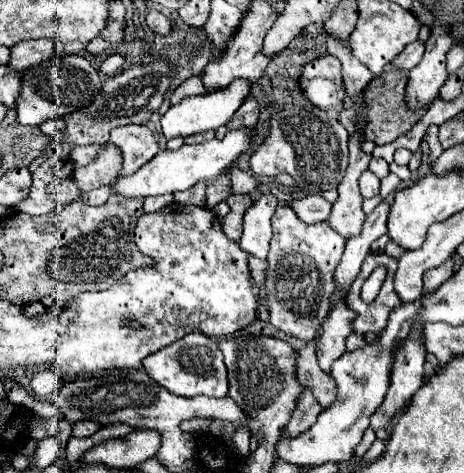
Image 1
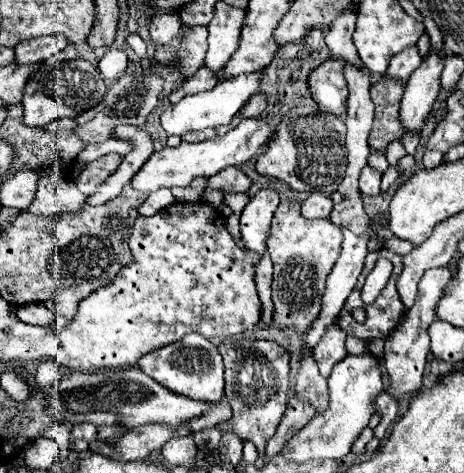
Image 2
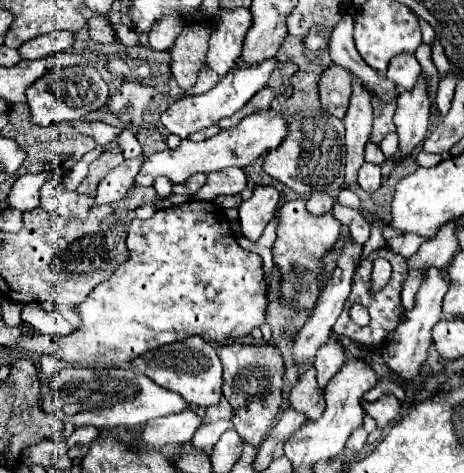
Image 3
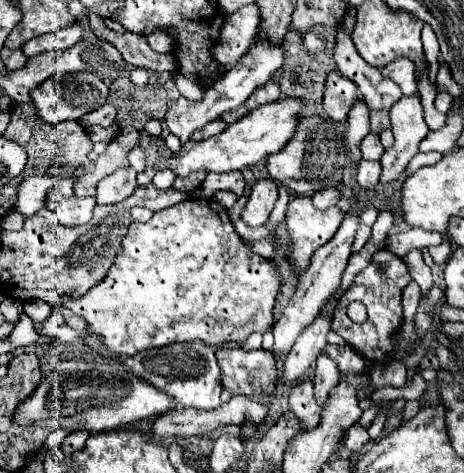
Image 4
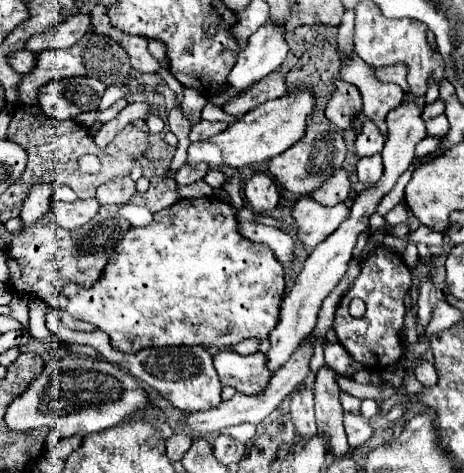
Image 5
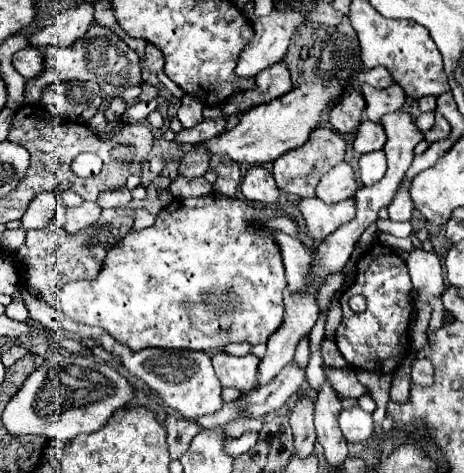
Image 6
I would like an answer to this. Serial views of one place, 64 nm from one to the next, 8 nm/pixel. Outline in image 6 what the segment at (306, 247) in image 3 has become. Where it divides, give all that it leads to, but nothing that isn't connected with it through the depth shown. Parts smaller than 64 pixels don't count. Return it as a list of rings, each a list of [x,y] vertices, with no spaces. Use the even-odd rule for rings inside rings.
[[[304,198],[298,204],[300,212],[304,214],[306,226],[312,238],[326,238],[336,232],[342,224],[352,220],[356,212],[356,198],[342,200],[338,204],[324,204],[320,198]]]

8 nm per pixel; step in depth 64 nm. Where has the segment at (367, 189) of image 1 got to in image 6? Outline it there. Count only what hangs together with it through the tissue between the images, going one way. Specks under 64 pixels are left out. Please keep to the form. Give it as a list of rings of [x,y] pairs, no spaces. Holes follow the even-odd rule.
[[[382,150],[368,152],[360,158],[360,180],[364,186],[376,184],[384,176],[384,172],[386,172],[386,160]]]

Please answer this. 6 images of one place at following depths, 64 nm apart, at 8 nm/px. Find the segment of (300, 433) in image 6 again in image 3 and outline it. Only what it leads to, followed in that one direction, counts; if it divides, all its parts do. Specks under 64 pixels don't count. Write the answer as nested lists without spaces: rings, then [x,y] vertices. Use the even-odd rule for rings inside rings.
[[[308,368],[298,384],[290,390],[288,394],[290,398],[290,406],[296,408],[298,412],[302,412],[308,420],[318,420],[324,412],[324,398],[322,392],[316,386],[316,370]]]

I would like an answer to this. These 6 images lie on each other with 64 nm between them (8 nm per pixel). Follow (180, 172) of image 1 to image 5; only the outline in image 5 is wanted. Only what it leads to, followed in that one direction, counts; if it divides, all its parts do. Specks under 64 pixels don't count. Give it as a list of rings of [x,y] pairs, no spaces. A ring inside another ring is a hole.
[[[306,88],[290,92],[278,100],[260,104],[258,108],[246,112],[236,124],[228,126],[224,132],[212,136],[210,140],[202,142],[192,142],[188,148],[188,162],[200,164],[206,162],[208,166],[222,168],[222,166],[232,166],[232,168],[242,168],[242,166],[252,166],[260,162],[268,162],[274,156],[282,154],[286,148],[292,148],[298,140],[302,140],[310,116],[316,112],[316,96],[308,92]]]

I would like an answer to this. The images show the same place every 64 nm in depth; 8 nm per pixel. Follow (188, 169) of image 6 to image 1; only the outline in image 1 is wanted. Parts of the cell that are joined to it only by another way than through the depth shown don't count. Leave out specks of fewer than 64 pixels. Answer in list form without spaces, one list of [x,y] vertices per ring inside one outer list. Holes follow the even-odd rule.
[[[196,182],[192,188],[188,188],[184,192],[174,192],[174,200],[178,204],[204,206],[204,192],[206,192],[206,182]]]

